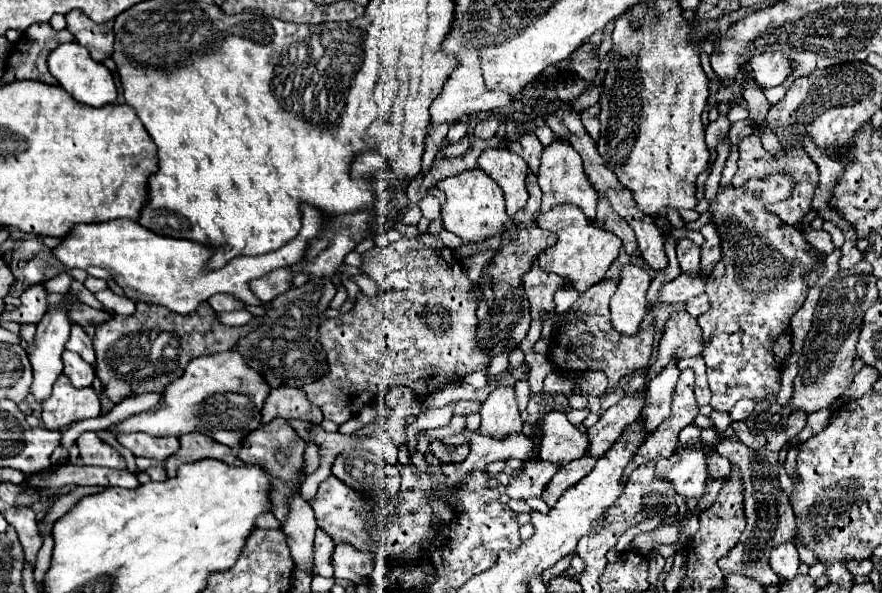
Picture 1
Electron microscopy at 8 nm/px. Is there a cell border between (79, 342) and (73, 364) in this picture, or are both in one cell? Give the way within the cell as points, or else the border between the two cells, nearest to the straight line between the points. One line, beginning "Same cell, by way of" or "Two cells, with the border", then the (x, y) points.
Two cells, with the border (65, 349), (70, 350), (70, 352), (75, 352), (76, 354), (79, 354), (86, 362), (88, 362), (88, 364), (91, 364), (93, 367), (95, 367)

